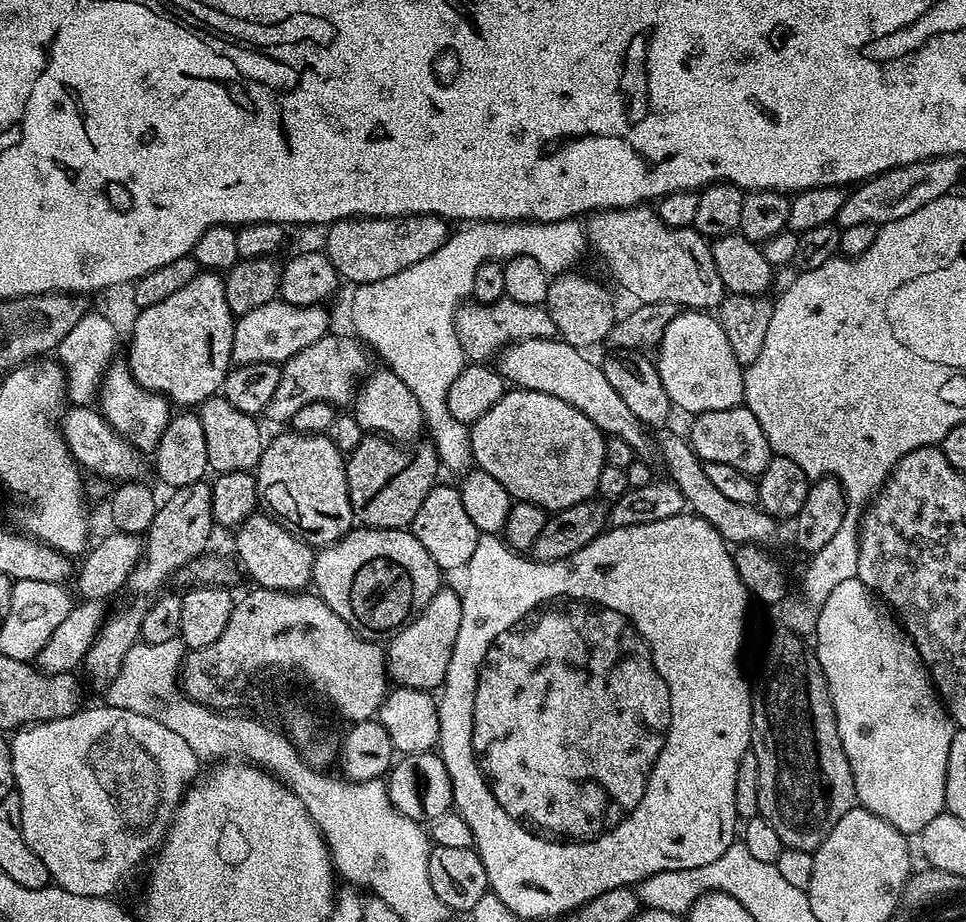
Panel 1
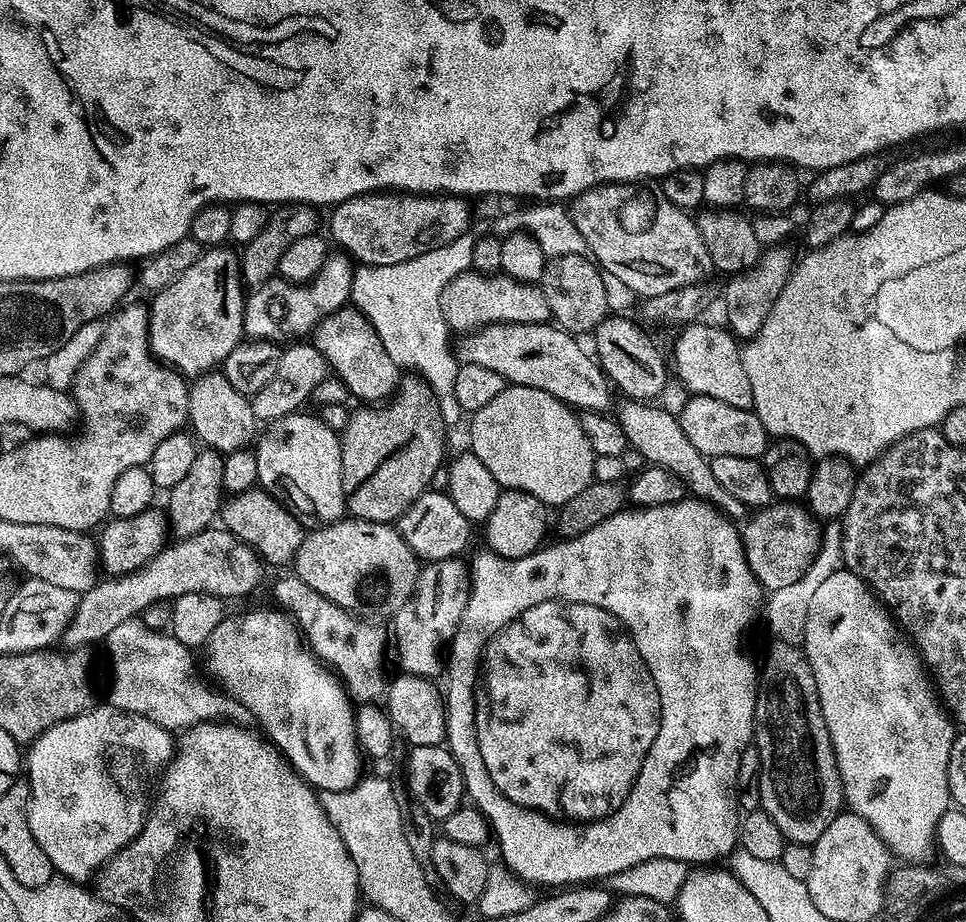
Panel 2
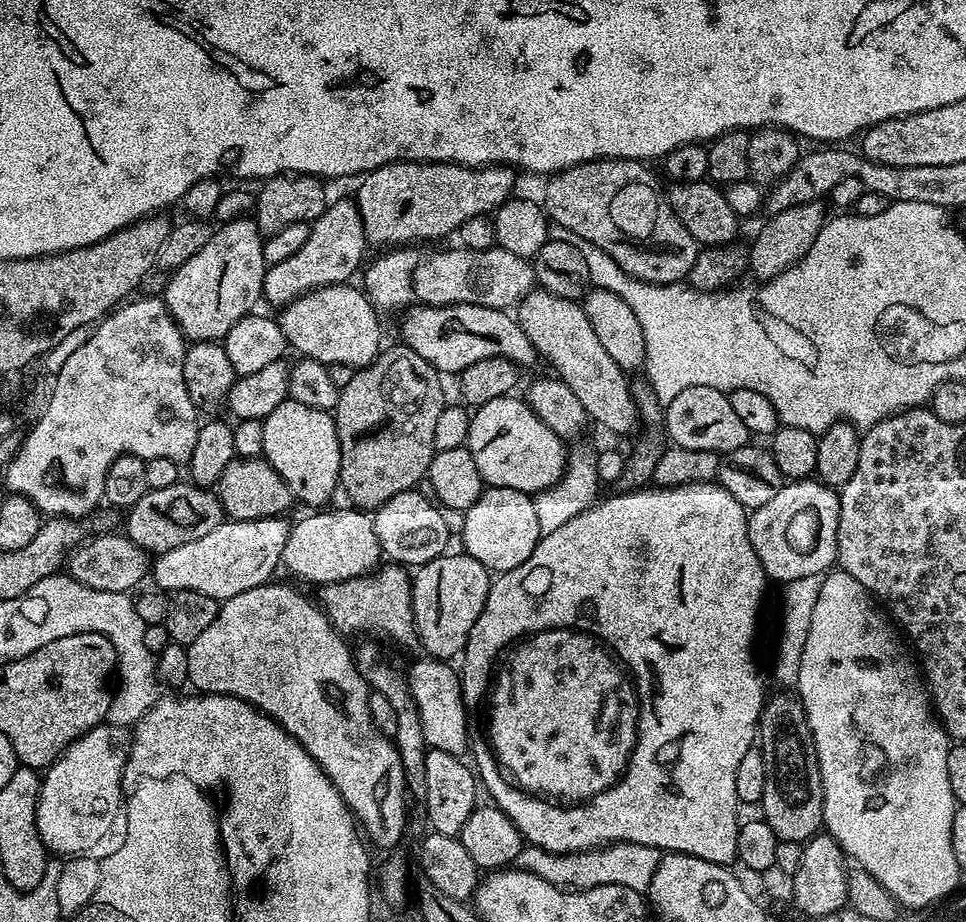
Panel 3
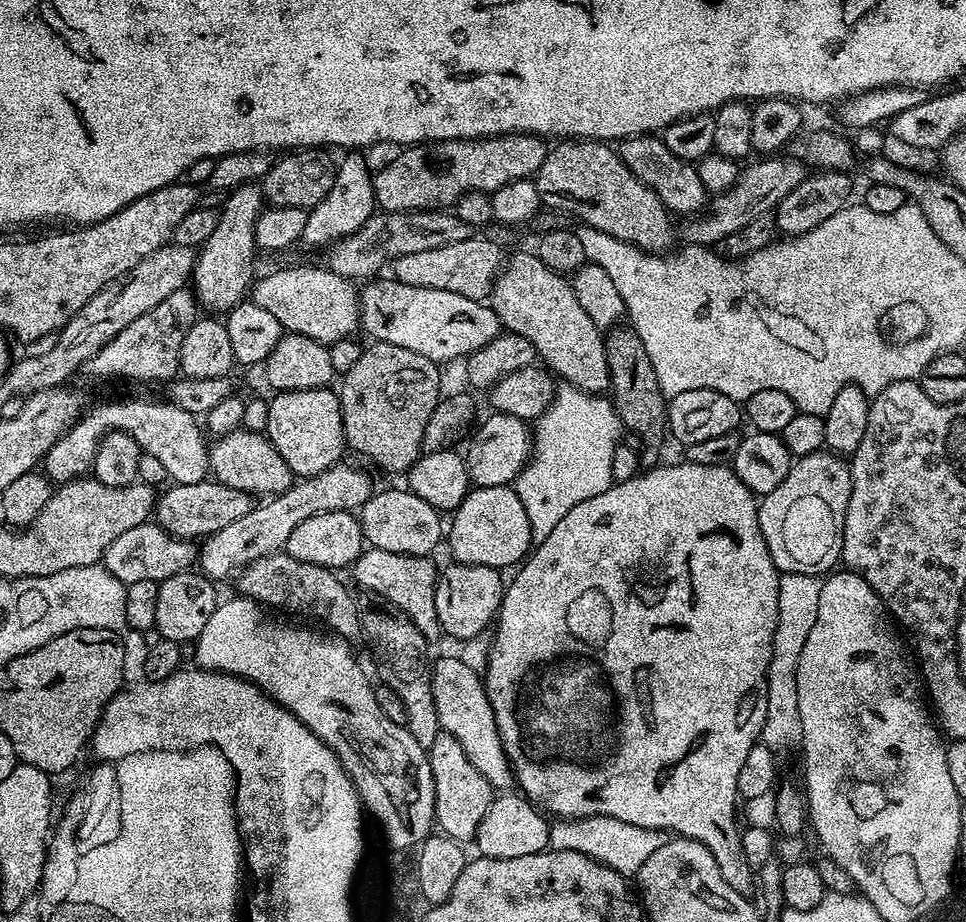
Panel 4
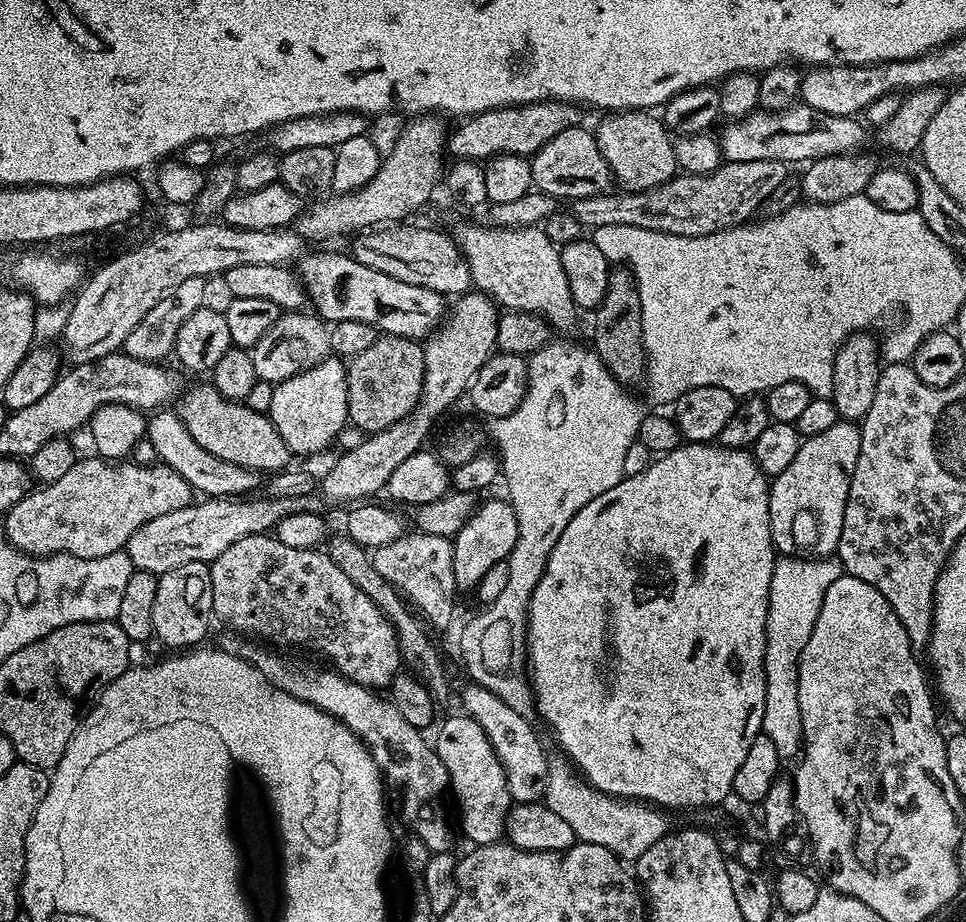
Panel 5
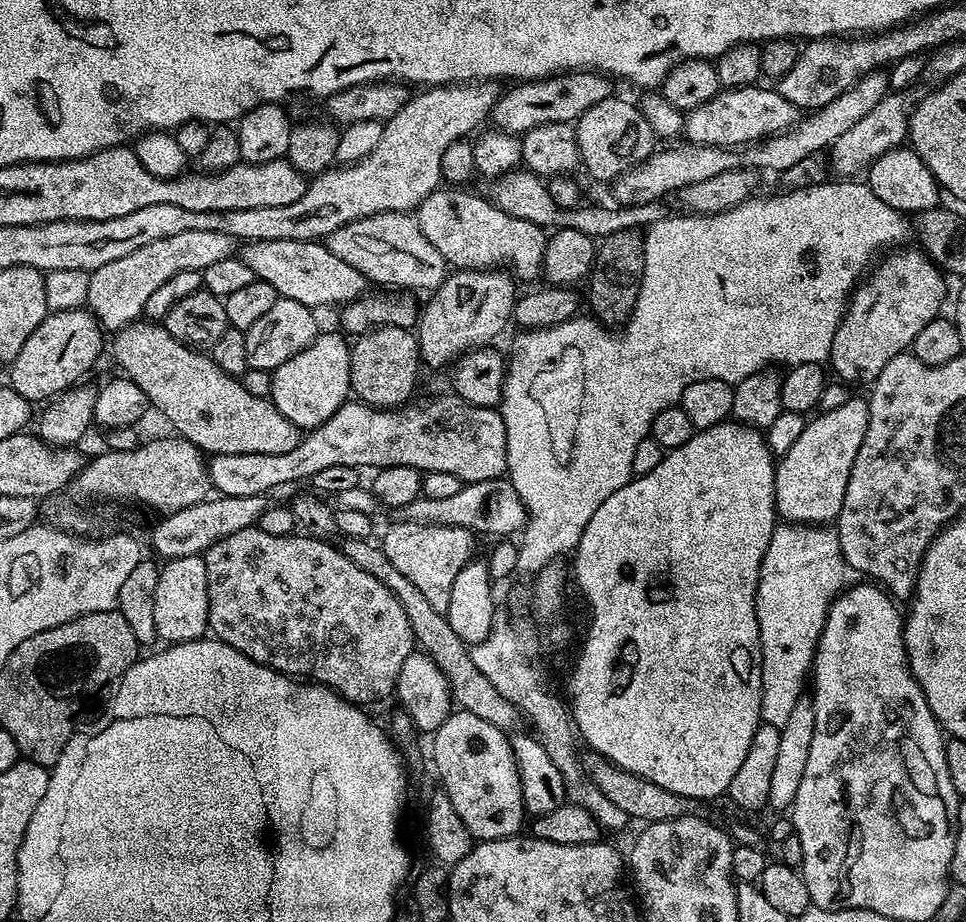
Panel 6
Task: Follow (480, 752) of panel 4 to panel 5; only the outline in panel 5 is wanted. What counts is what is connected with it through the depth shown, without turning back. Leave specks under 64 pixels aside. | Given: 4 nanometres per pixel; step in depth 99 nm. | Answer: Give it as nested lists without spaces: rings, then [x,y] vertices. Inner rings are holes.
[[[468,682],[460,700],[464,703],[463,711],[473,716],[478,726],[482,726],[490,746],[502,762],[509,797],[517,804],[537,803],[544,795],[544,781],[548,779],[549,753],[544,752],[543,746],[540,745],[540,740],[532,729],[533,721],[529,717],[510,710],[510,706],[502,702],[502,698],[490,694],[490,690],[486,690],[475,682]]]

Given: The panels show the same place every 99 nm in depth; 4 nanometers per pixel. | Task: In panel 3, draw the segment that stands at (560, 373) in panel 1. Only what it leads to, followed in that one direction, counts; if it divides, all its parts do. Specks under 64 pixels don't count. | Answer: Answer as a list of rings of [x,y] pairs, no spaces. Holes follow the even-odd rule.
[[[417,303],[403,313],[404,321],[400,324],[403,343],[410,350],[422,354],[441,374],[459,374],[466,366],[482,362],[482,358],[506,358],[517,366],[532,364],[538,360],[537,352],[522,334],[522,326],[515,315],[503,308],[487,308],[473,304],[447,304],[432,306]]]

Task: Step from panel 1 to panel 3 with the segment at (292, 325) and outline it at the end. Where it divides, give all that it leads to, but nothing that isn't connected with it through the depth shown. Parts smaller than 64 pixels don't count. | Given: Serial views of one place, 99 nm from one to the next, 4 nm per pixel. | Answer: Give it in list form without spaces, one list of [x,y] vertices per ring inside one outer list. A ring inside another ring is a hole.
[[[333,199],[328,209],[317,220],[311,221],[310,238],[306,238],[306,246],[302,246],[298,254],[286,258],[286,262],[267,265],[263,299],[268,299],[270,303],[276,304],[275,306],[287,306],[316,288],[349,283],[353,279],[351,276],[356,271],[356,275],[361,271],[365,263],[364,248],[368,247],[368,239],[364,236],[362,218],[356,209],[355,199]]]

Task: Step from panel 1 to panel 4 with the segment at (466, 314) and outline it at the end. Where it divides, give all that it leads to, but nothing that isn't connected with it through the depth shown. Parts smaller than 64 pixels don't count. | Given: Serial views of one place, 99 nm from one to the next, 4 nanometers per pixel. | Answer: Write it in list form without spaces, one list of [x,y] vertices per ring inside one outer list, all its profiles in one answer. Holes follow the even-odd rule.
[[[469,238],[462,242],[454,242],[450,246],[438,246],[438,250],[421,250],[419,254],[406,254],[394,262],[395,279],[406,282],[410,286],[426,286],[434,290],[454,290],[454,294],[462,294],[466,298],[487,301],[492,295],[496,278],[502,271],[501,245],[493,240]]]

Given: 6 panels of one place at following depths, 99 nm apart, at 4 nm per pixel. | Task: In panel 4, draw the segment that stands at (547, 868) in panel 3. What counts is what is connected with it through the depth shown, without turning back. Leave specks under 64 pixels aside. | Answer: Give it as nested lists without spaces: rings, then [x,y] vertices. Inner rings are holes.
[[[587,816],[581,820],[562,818],[551,825],[548,835],[549,845],[555,851],[574,850],[578,854],[586,854],[625,878],[635,877],[642,862],[646,862],[646,858],[650,858],[650,854],[654,854],[665,839],[665,833],[658,830],[630,826],[630,822],[618,822],[618,818],[609,816]]]

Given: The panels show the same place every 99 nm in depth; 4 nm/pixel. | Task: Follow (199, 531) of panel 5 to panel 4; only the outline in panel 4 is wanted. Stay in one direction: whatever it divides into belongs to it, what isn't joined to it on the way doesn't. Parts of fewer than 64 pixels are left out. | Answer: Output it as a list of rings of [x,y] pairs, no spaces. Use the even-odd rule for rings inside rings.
[[[149,522],[134,526],[134,530],[126,530],[126,534],[121,534],[117,540],[110,542],[110,546],[104,551],[102,567],[127,586],[134,582],[165,580],[179,572],[189,571],[197,560],[198,548],[193,541],[180,540],[159,524]]]

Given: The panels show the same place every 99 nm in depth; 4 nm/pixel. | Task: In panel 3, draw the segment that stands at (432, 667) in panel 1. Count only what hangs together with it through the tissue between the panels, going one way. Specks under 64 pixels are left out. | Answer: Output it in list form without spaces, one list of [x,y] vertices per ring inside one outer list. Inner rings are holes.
[[[463,550],[454,552],[419,565],[412,576],[414,628],[428,651],[425,653],[437,660],[451,661],[452,656],[463,653],[492,589],[493,577],[478,558]]]

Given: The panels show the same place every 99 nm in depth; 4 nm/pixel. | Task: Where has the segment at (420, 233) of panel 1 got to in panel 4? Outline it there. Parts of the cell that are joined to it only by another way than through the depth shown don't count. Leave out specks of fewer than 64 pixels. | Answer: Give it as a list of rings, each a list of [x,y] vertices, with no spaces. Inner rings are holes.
[[[518,132],[510,136],[489,136],[482,140],[437,140],[405,147],[381,172],[372,177],[376,207],[382,212],[423,212],[448,210],[468,192],[491,194],[502,186],[519,180],[530,180],[546,158],[549,145],[543,136],[530,136]]]

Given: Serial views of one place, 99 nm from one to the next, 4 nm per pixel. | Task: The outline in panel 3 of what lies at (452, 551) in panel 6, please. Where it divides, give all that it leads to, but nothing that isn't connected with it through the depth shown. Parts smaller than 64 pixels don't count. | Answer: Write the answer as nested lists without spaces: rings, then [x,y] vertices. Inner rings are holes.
[[[388,562],[371,574],[325,584],[319,592],[319,603],[337,632],[385,632],[392,640],[413,639],[412,576],[405,565]]]

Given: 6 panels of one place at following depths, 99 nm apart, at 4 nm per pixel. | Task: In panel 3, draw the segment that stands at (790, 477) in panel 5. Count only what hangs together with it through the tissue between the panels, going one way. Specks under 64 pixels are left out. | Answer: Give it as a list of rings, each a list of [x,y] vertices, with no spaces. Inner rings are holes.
[[[815,478],[786,482],[766,506],[751,509],[750,546],[754,546],[754,554],[758,554],[769,581],[787,582],[827,573],[837,563],[839,513],[839,491]]]

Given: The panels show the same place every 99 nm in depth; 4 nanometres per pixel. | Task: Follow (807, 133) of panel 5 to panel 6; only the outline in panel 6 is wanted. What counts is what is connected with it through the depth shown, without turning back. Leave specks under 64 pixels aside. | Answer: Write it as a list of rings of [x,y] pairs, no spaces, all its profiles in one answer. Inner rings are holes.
[[[748,85],[742,88],[723,89],[710,102],[693,108],[685,115],[683,135],[689,143],[718,145],[732,148],[755,143],[765,136],[787,131],[800,118],[800,110],[782,98],[777,89]]]

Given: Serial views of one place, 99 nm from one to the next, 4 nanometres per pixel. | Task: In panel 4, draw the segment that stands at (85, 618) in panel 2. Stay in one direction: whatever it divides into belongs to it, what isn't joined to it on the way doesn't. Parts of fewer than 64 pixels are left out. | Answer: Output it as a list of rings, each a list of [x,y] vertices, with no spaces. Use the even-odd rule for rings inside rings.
[[[347,462],[330,466],[322,470],[322,474],[297,479],[286,491],[257,503],[256,508],[238,518],[238,522],[207,537],[198,548],[199,571],[213,582],[221,582],[227,576],[235,577],[254,561],[277,555],[298,522],[306,522],[306,518],[314,518],[314,514],[323,512],[358,510],[370,499],[373,491],[371,478]]]

